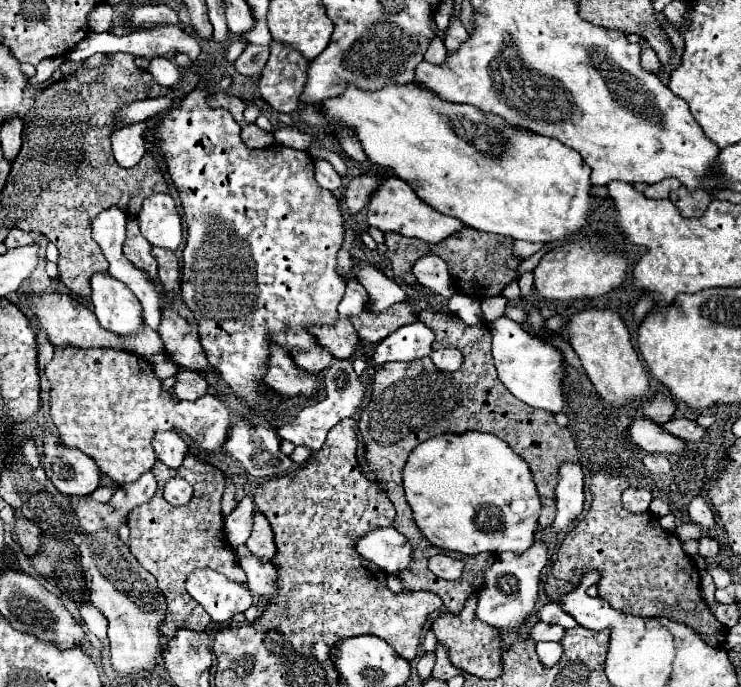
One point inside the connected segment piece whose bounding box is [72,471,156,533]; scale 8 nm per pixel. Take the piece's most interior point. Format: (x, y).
(93, 516)

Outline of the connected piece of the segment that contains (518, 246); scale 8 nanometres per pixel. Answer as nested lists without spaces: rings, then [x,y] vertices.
[[[514,241],[512,243],[512,255],[516,255],[516,259],[526,259],[540,249],[542,249],[542,243],[528,243],[528,241]]]

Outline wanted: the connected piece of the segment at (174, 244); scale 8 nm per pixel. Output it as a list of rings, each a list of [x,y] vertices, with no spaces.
[[[158,193],[144,201],[140,213],[140,231],[156,247],[176,251],[182,243],[182,223],[176,203],[170,195]]]

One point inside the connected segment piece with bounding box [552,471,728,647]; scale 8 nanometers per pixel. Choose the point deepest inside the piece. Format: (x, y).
(643, 567)

